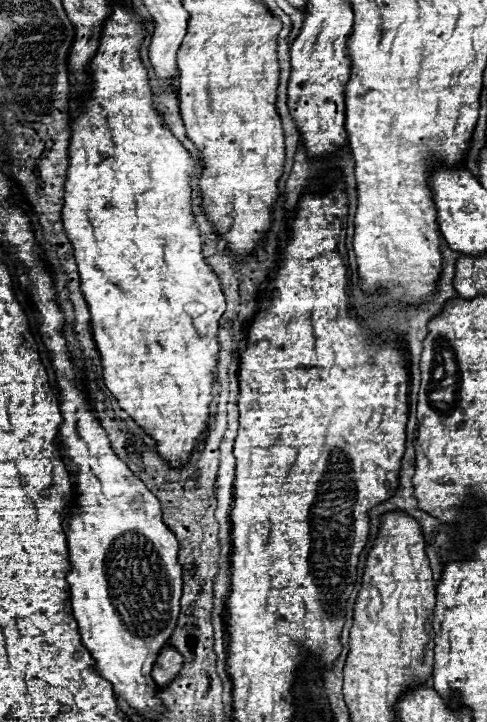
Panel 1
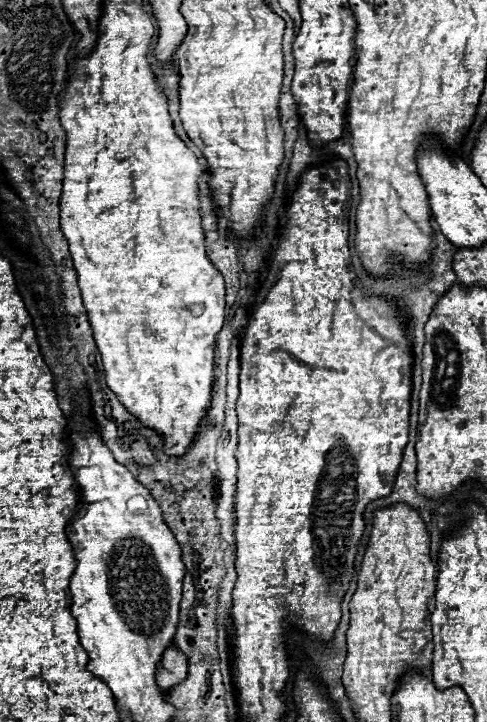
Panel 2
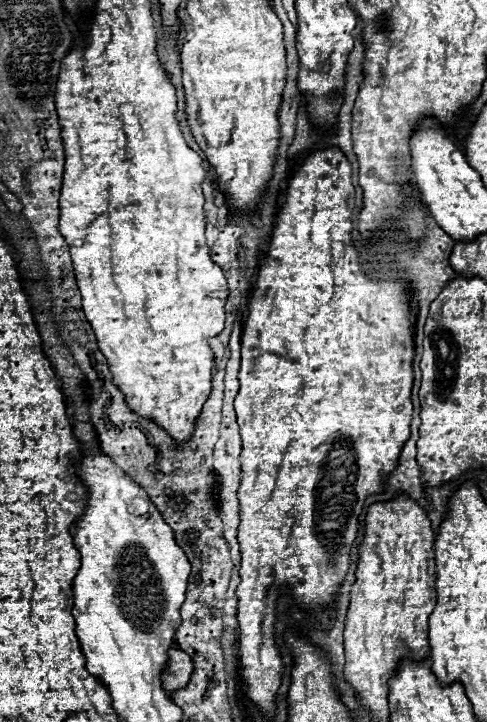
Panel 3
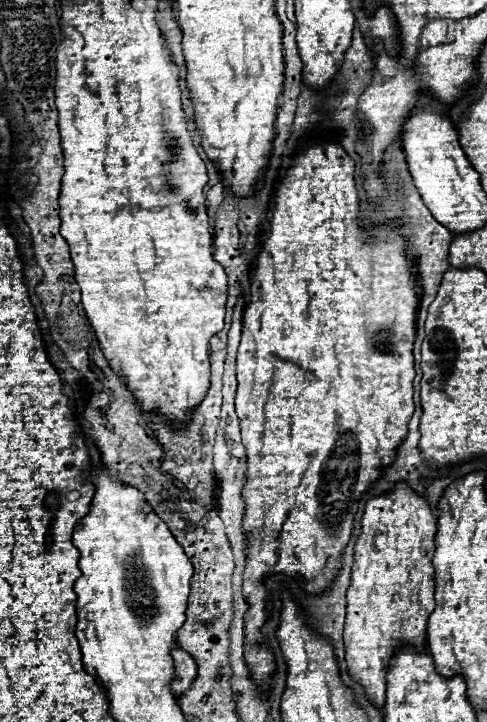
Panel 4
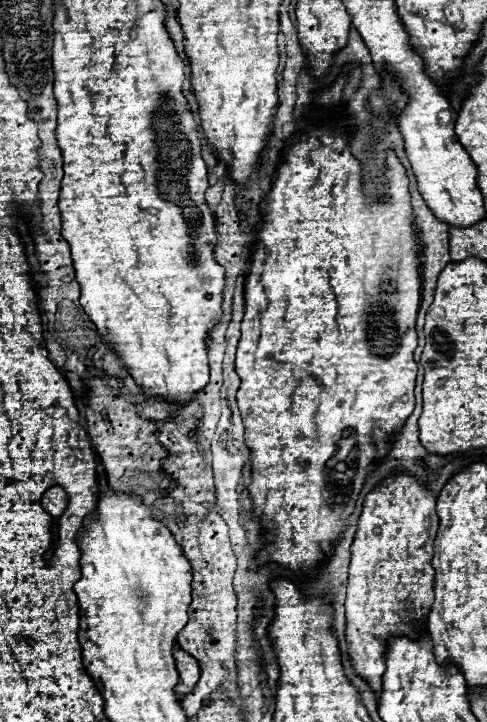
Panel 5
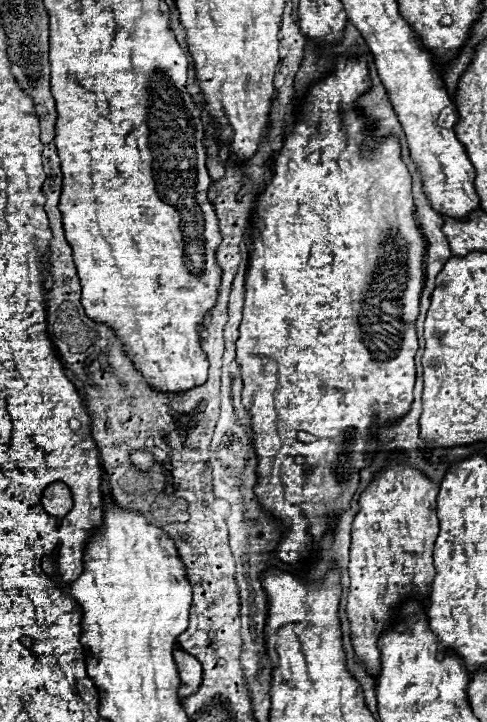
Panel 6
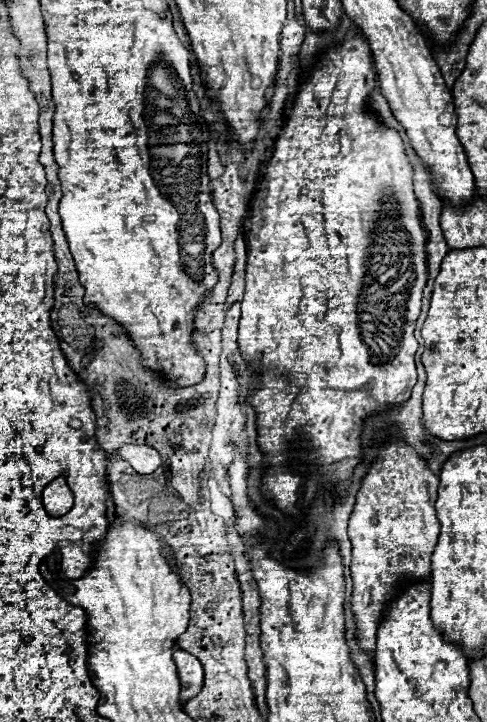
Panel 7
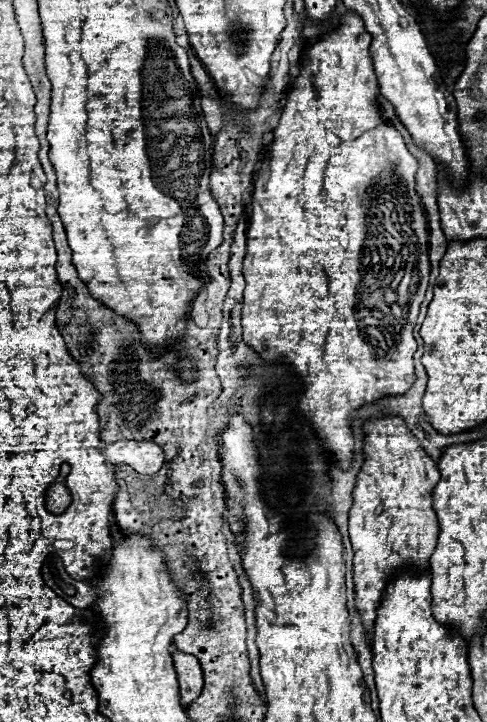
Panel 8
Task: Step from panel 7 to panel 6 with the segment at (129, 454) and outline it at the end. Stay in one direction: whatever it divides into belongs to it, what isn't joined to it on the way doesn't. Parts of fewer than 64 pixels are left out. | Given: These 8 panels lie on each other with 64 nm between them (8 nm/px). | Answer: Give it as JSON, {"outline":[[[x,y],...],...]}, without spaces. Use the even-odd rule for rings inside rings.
{"outline":[[[136,450],[136,452],[132,452],[130,456],[132,456],[133,464],[138,466],[139,470],[149,470],[152,468],[152,464],[154,464],[154,458],[152,458],[152,454],[148,454],[148,452],[140,452],[140,450]]]}

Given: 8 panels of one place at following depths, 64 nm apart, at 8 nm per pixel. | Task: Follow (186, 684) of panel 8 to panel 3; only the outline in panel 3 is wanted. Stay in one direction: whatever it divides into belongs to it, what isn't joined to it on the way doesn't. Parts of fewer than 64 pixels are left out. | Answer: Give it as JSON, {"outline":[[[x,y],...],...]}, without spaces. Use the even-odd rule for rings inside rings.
{"outline":[[[170,648],[168,650],[168,666],[162,672],[162,686],[172,692],[178,690],[182,686],[186,686],[186,682],[192,676],[192,660],[186,652],[178,650],[178,648]]]}

